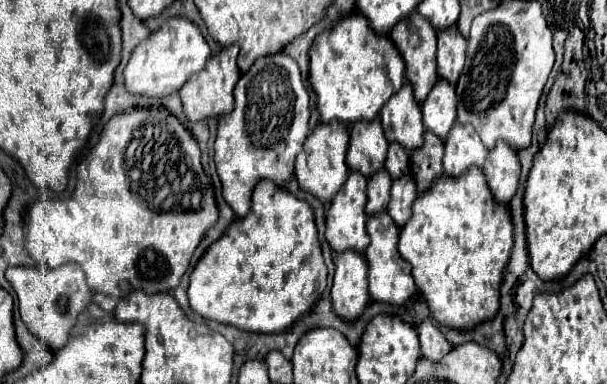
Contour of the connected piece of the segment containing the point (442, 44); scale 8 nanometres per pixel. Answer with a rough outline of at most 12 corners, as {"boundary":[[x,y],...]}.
{"boundary":[[456,26],[438,32],[438,76],[456,84],[466,38]]}

